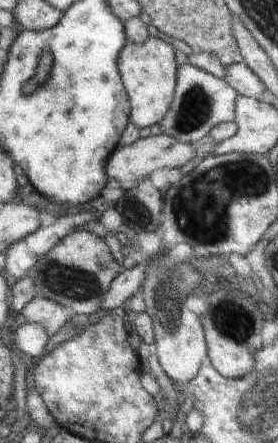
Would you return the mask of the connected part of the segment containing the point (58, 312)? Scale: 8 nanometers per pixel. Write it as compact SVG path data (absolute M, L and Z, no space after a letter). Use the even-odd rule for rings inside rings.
M35 296L25 307L17 314L19 322L35 322L41 324L50 337L57 333L65 323L70 319L71 313L60 306L56 301Z

